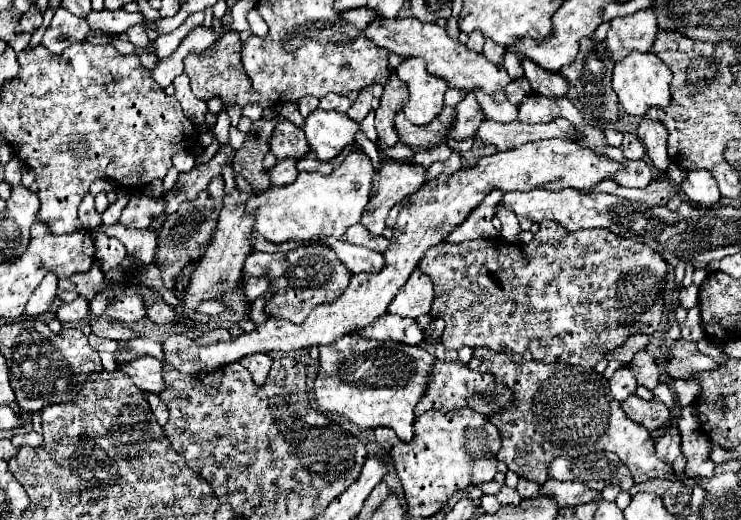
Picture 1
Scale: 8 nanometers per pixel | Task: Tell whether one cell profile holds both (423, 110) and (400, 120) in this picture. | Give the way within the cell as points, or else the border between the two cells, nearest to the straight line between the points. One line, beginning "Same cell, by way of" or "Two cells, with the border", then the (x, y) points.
Two cells, with the border (402, 111), (409, 122), (422, 126), (430, 124), (435, 120), (442, 112), (444, 106)

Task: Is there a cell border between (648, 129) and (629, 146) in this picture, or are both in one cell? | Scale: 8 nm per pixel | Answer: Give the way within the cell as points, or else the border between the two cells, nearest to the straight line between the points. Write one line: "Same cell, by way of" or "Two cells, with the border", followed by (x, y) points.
Two cells, with the border (636, 135), (636, 137), (640, 140), (640, 143), (644, 146), (644, 151), (646, 151), (646, 159)

